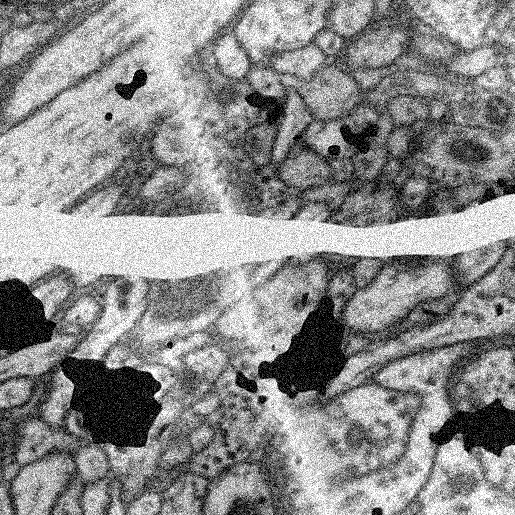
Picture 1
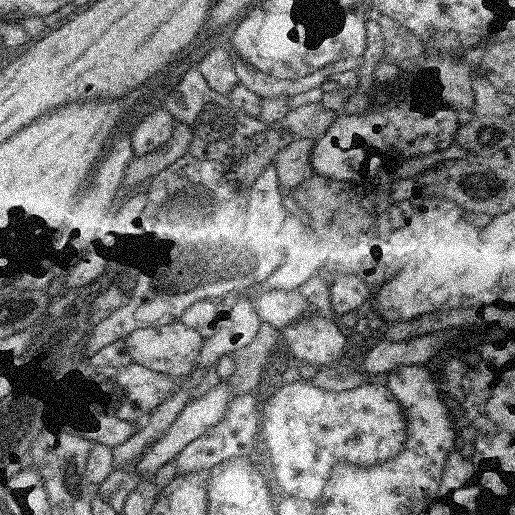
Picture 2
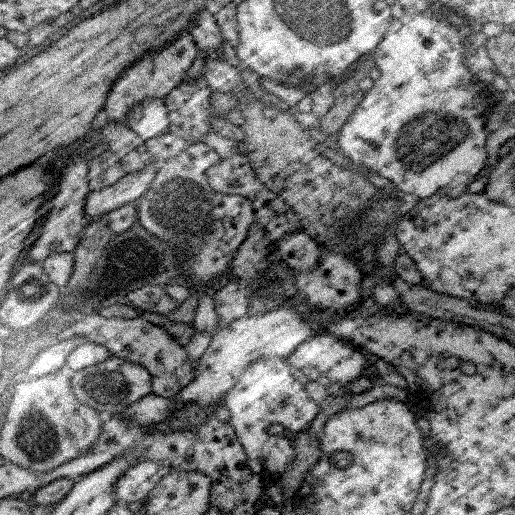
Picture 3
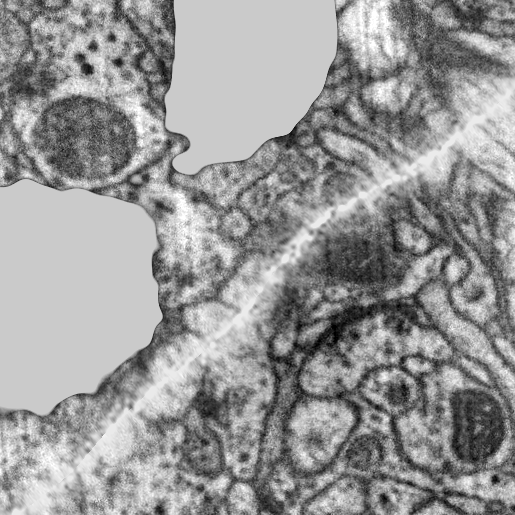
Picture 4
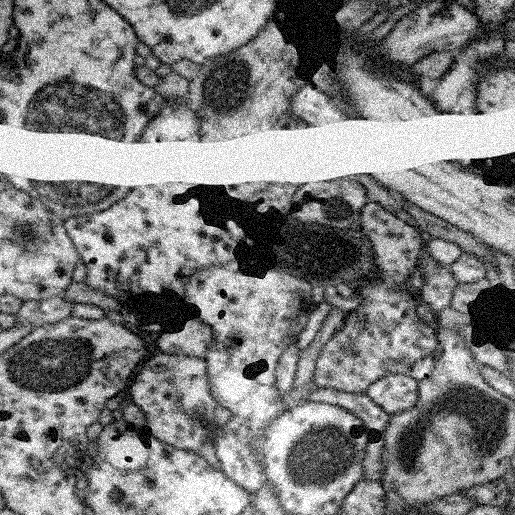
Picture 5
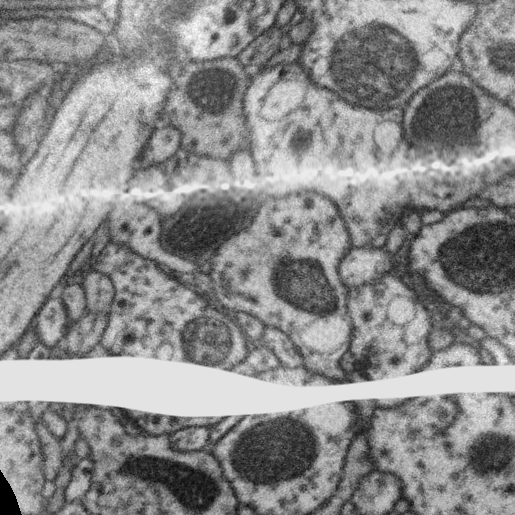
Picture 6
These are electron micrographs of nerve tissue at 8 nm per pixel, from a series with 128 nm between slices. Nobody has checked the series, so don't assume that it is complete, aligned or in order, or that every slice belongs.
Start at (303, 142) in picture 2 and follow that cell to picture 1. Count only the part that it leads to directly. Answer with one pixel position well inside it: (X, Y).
(301, 168)

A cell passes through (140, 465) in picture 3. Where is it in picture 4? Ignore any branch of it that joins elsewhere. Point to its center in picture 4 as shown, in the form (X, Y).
(391, 501)

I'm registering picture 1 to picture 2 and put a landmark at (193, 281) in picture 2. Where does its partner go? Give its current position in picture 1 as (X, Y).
(188, 318)

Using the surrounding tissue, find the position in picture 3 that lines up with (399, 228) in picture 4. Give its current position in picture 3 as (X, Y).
(107, 223)

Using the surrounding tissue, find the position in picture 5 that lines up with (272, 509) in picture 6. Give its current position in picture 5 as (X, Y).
(345, 508)

